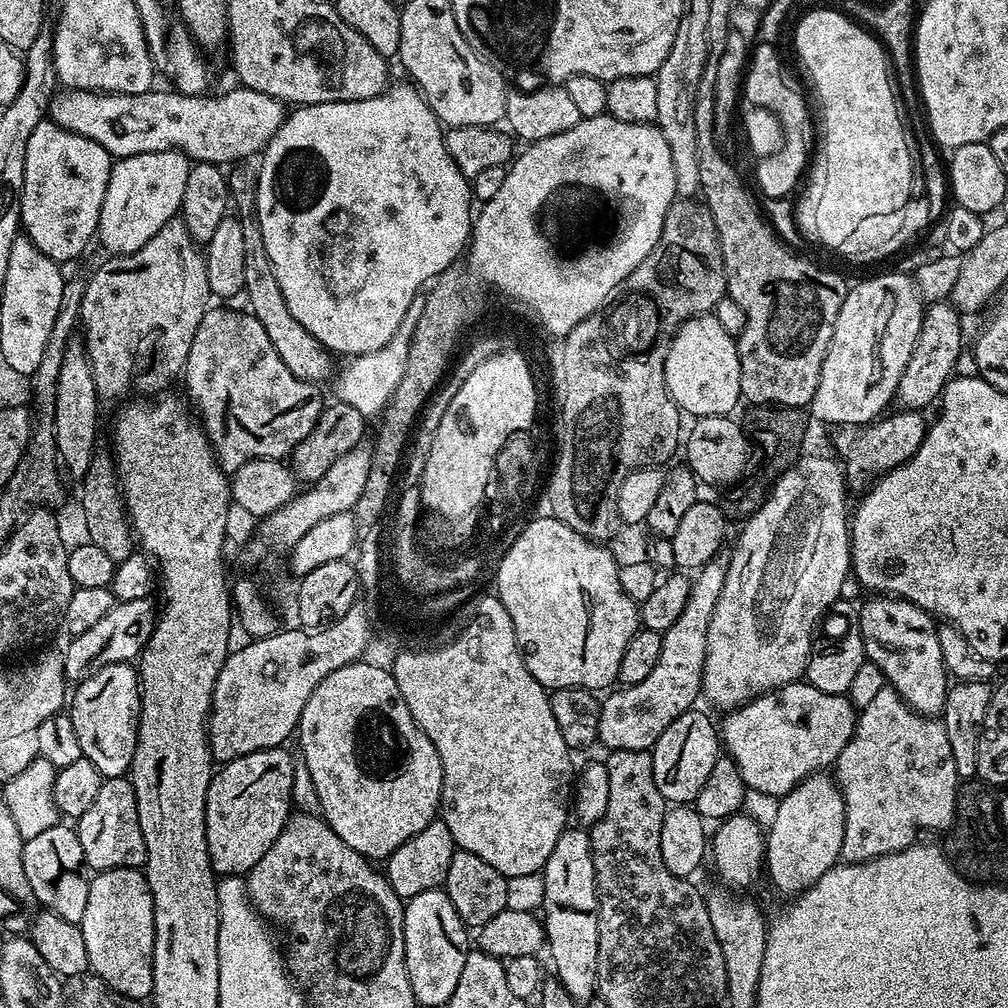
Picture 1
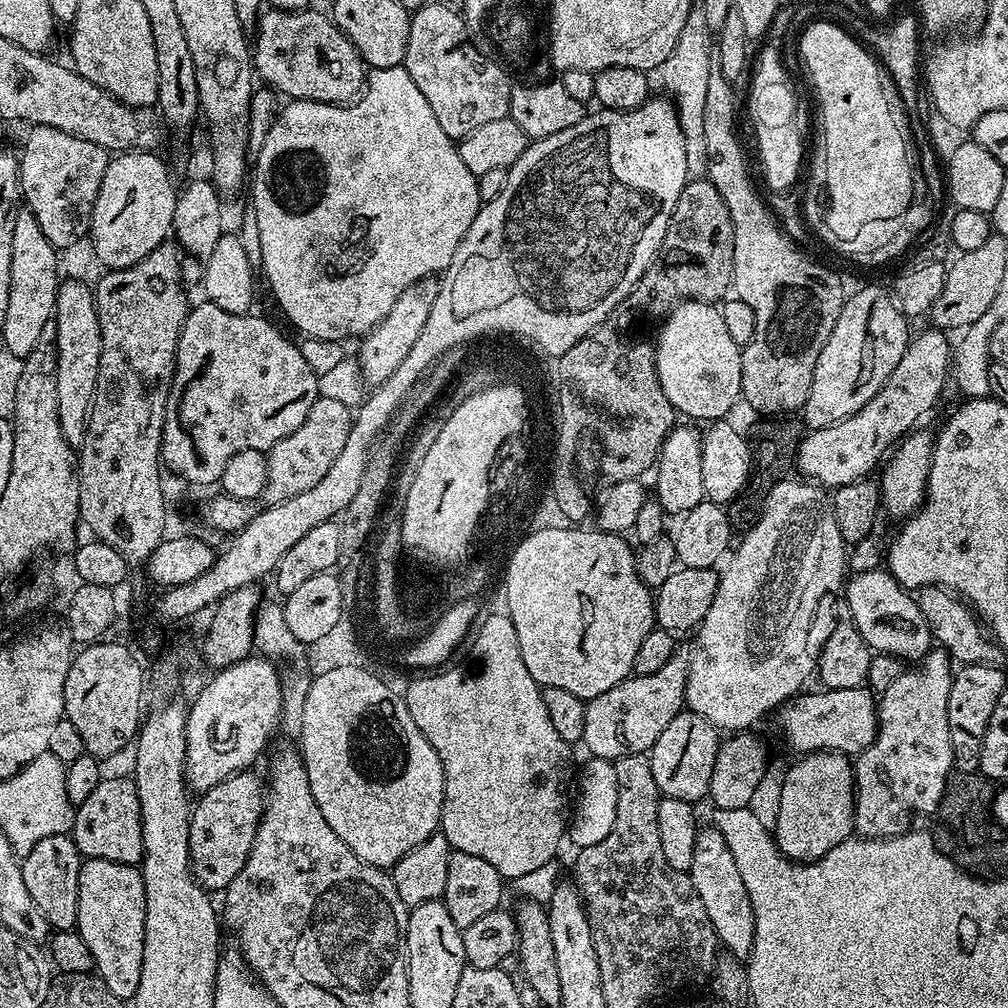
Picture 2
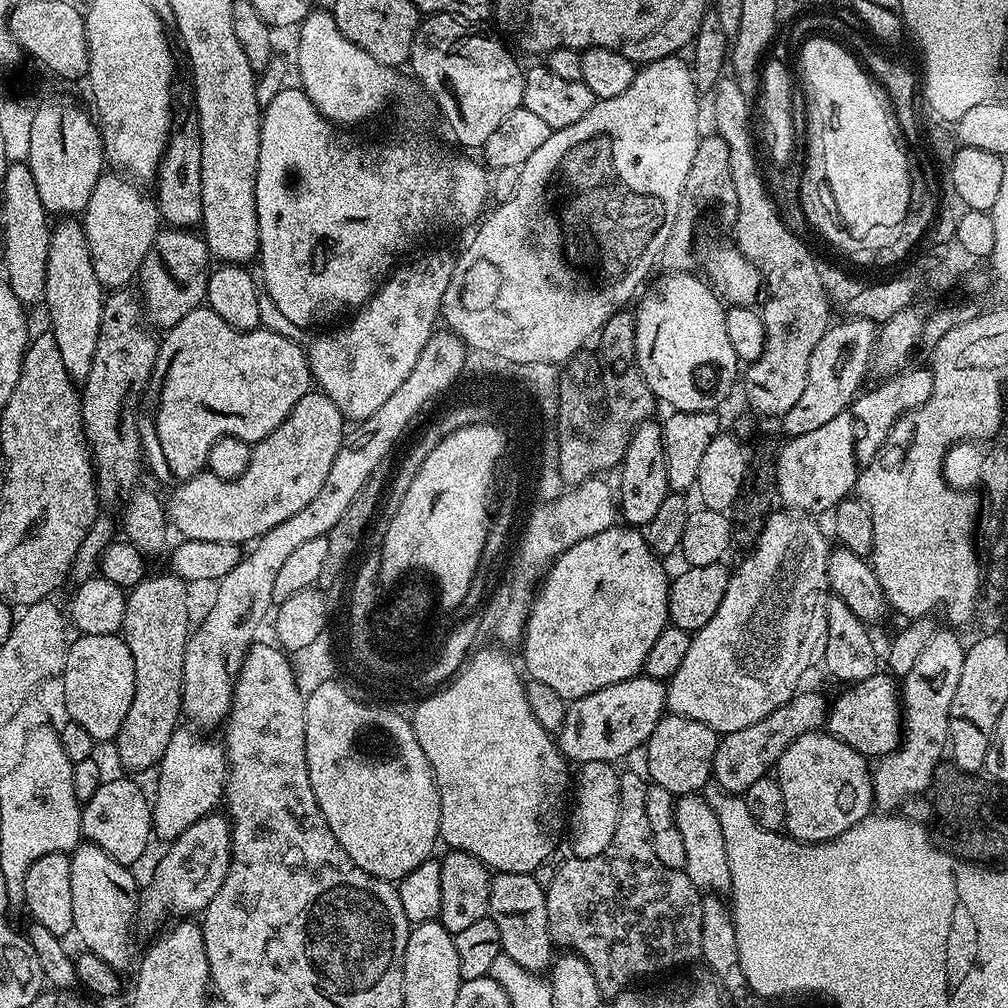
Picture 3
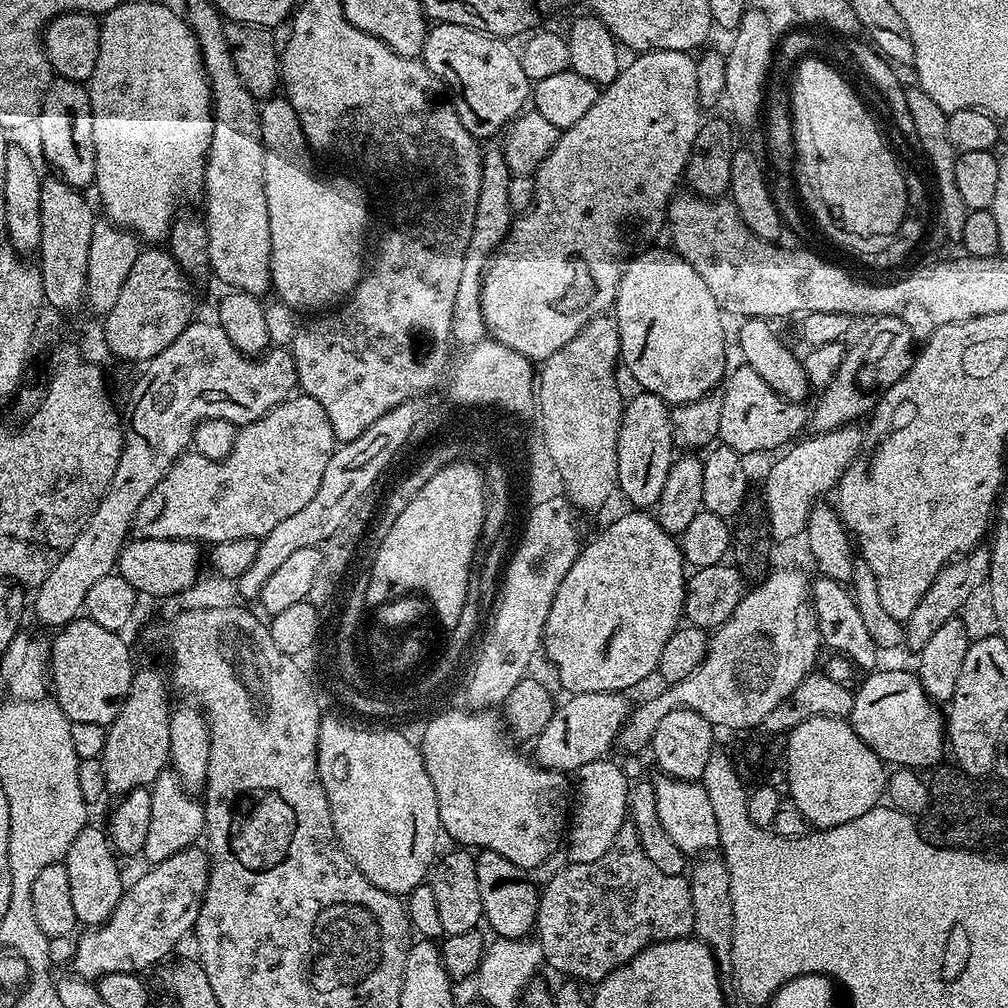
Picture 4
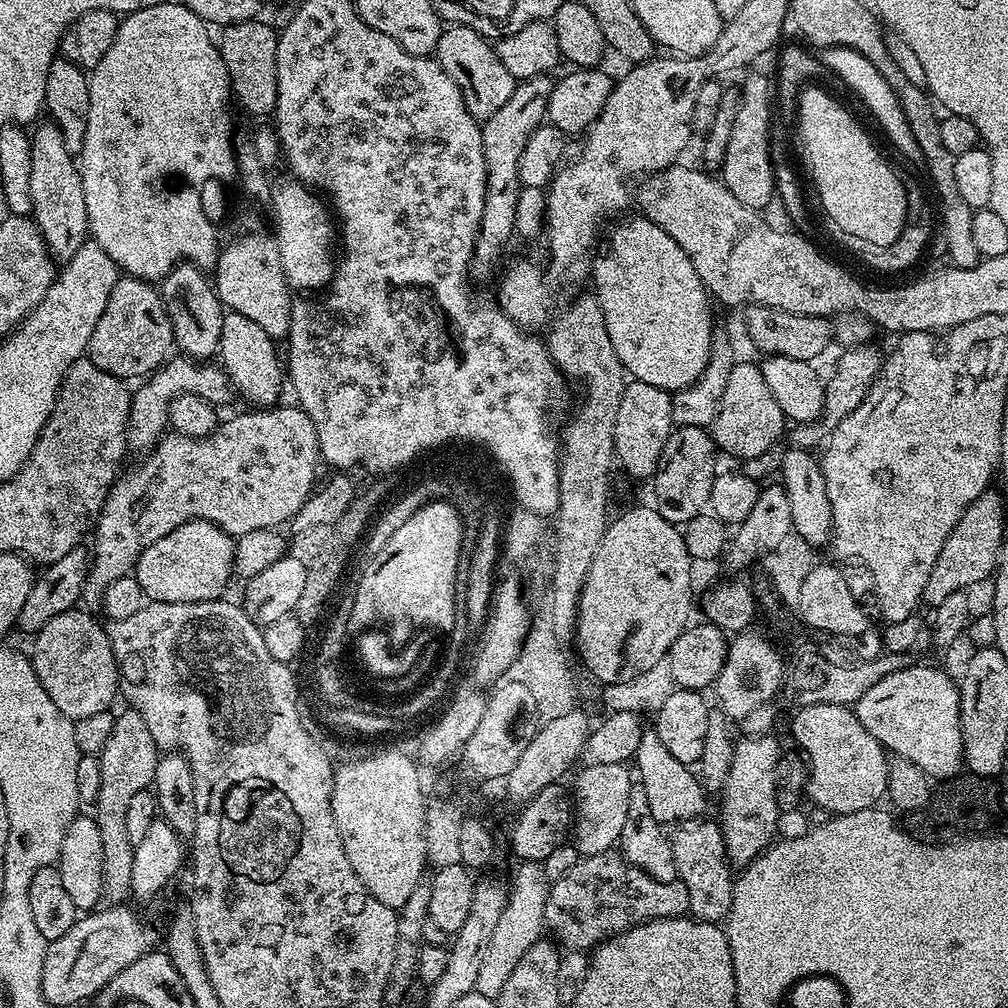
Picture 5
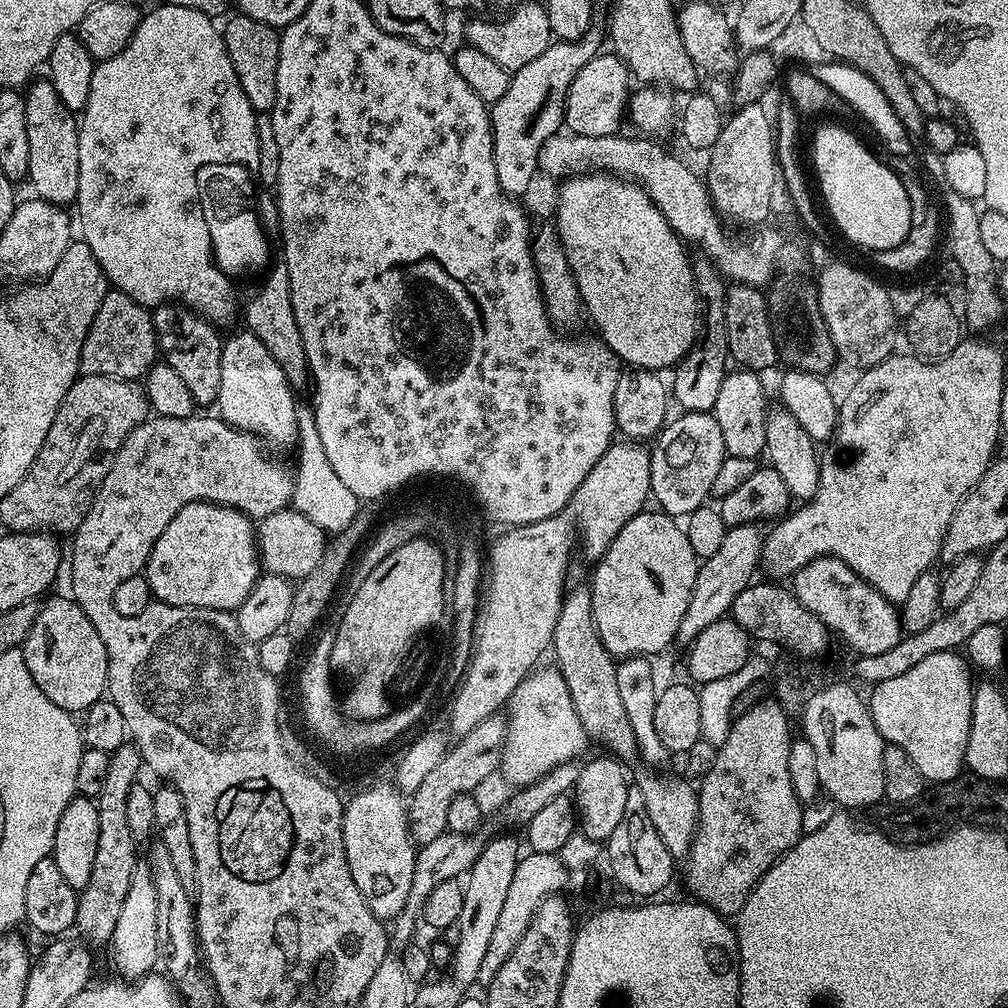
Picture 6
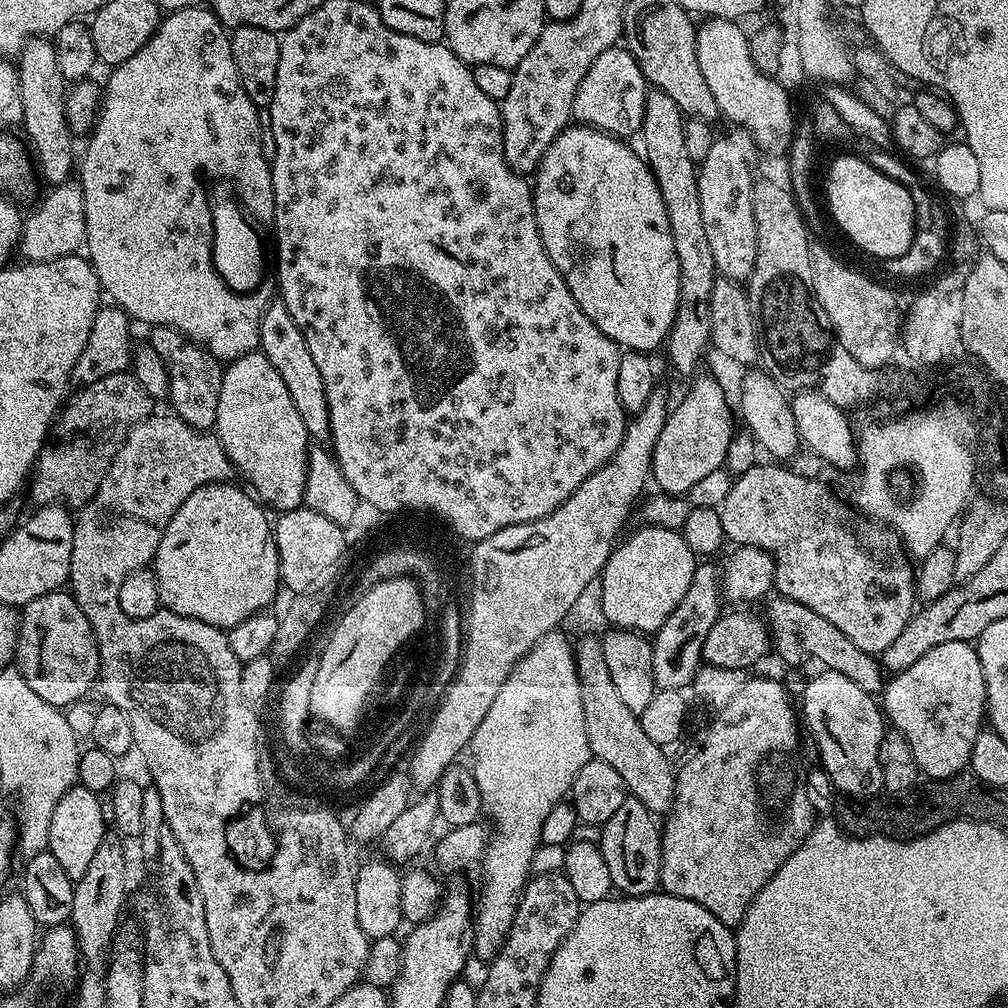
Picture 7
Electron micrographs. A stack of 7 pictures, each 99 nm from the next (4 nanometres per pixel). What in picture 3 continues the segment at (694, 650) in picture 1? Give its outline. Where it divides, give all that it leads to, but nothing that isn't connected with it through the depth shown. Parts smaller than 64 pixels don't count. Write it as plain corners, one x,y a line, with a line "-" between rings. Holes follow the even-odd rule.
643,674
594,690
594,694
586,694
568,704
558,733
560,750
569,761
576,760
577,765
603,760
617,762
635,748
643,749
647,745
667,707
665,681
652,680

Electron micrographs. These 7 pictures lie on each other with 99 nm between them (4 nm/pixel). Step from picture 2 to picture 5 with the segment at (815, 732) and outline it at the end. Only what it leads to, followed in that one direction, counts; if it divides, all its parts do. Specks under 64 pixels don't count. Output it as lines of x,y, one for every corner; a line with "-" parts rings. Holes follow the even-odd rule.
913,663
907,668
898,670
882,682
870,686
866,694
854,706
856,716
874,734
874,738
892,756
906,758
906,762
914,762
933,781
951,780
961,775
964,768
964,751
962,750
962,726
960,725
960,690
955,679
952,680
940,668
931,668
928,664

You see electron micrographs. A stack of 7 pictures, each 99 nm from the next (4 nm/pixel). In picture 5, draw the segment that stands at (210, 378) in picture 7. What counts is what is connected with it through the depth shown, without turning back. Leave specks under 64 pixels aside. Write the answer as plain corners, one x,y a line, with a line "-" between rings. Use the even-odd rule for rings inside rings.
181,262
171,268
158,291
170,318
173,345
189,360
208,362
219,353
226,309
218,298
213,281
204,276
207,276
205,269
197,264

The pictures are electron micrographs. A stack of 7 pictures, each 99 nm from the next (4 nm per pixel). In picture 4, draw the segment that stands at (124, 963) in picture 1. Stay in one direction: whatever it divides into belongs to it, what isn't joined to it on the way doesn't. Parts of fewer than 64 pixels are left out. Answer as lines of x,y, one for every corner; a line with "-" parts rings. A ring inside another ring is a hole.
86,827
78,834
78,838
74,838
62,863
70,878
70,895
77,925
105,924
110,914
114,914
114,906
118,906
126,887
126,880
120,877
119,862
121,863
103,827

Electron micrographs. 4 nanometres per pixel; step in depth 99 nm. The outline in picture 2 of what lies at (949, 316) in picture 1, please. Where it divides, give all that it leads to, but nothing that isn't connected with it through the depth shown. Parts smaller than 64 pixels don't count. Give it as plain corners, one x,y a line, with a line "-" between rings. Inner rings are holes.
928,326
925,332
920,332
917,336
915,333
908,341
908,349
904,351
902,362
894,366
894,374
886,378
882,390
878,390
878,394
874,394
874,398
870,398
870,402
866,402
862,410
858,410
853,416
846,417
845,420
839,420
836,424
809,431
801,439
800,448
796,452
794,464
797,469
800,467
799,475
811,478
828,490
835,490
856,480
865,479
871,473
868,471
876,463
877,467
885,459
889,449
913,431
919,425
916,423
939,402
940,395
944,392
944,383
947,385
950,380
950,361
954,351
950,340
948,344
944,336
947,335
935,326

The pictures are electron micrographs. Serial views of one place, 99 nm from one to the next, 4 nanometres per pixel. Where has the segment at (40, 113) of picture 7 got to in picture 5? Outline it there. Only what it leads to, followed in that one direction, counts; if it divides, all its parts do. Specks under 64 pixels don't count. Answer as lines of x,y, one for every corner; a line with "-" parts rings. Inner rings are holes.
51,122
39,124
30,132
30,216
35,220
53,261
67,262
74,258
74,254
78,254
78,246
82,246
90,236
86,194
82,194
82,178
77,157
70,150
66,150
66,142
62,142
58,126

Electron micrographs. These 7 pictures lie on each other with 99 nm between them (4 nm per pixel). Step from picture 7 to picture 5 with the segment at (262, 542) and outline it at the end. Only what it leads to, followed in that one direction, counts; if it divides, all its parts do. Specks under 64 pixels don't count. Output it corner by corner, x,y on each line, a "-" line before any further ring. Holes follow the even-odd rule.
191,520
178,530
170,530
166,538
158,538
154,546
146,546
146,550
138,558
134,575
138,586
142,586
145,597
149,601
157,600
160,606
191,606
207,604
210,600
221,599
228,588
228,583
234,580
234,550
236,545
233,537
223,532
217,524
209,520

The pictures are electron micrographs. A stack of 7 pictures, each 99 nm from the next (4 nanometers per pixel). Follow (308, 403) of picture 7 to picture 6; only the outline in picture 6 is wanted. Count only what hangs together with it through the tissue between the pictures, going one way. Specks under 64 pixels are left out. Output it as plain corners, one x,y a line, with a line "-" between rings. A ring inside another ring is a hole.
283,262
271,265
268,277
260,284
260,289
248,300
248,305
243,305
242,316
247,331
254,333
258,342
274,354
274,362
282,366
282,374
286,374
288,385
294,390
307,389
310,384
306,350
302,346
302,334
298,330
298,318
294,318
294,306
290,302
290,278

